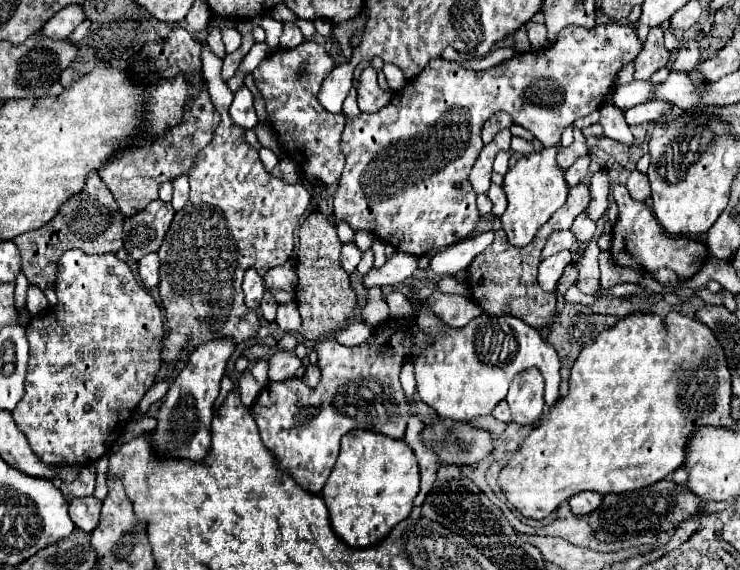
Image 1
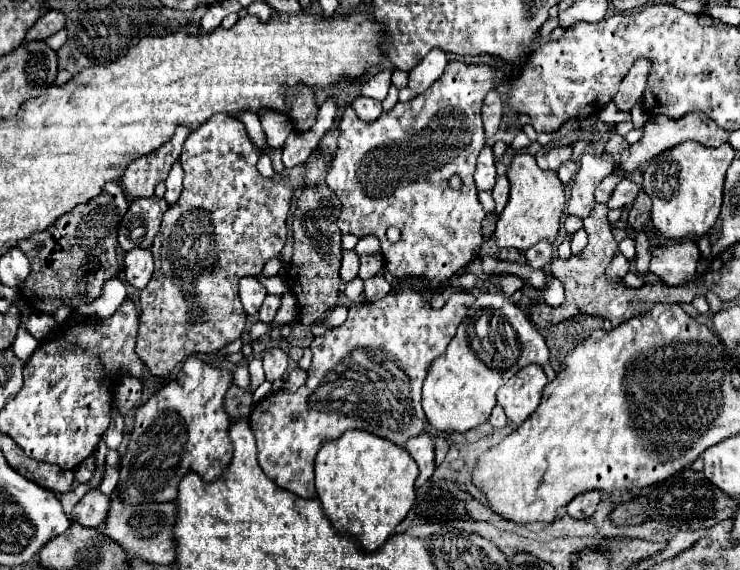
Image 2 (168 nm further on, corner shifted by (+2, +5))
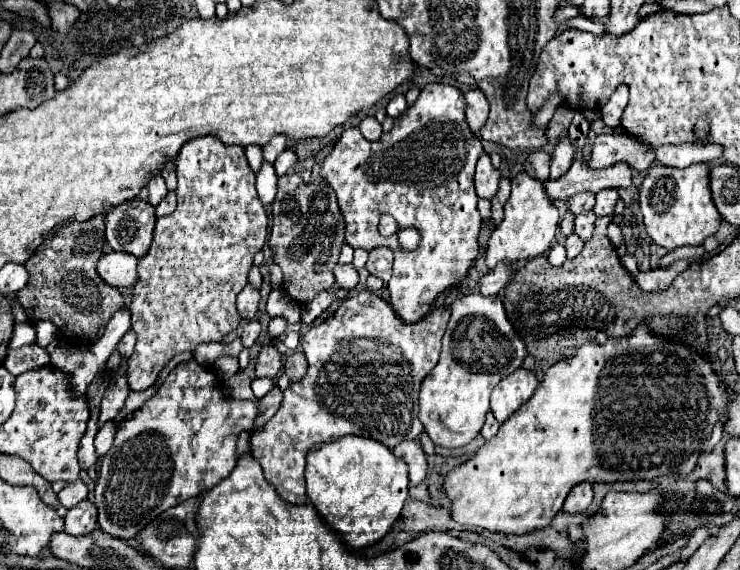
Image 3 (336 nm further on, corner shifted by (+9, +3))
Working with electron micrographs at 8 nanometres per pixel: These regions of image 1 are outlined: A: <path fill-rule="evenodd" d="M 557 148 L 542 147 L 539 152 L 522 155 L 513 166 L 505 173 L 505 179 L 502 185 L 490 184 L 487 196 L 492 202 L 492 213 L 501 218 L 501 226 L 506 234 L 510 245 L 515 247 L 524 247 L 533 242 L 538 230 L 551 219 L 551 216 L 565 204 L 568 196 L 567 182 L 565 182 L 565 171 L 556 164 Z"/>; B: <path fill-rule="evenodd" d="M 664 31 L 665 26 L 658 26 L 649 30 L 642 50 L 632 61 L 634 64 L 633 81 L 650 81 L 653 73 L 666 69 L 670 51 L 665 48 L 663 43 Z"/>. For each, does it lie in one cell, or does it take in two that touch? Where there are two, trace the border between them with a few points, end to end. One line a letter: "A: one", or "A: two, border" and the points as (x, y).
A: two, border (502, 185), (507, 203), (500, 217)
B: one

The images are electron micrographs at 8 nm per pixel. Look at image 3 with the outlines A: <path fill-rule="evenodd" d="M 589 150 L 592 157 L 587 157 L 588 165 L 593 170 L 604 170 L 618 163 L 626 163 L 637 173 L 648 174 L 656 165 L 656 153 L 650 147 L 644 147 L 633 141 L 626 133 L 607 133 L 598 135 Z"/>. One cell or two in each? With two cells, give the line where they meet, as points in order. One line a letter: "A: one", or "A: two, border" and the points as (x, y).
A: one

